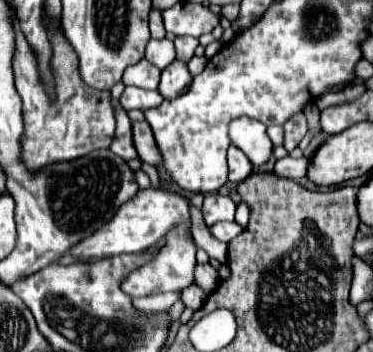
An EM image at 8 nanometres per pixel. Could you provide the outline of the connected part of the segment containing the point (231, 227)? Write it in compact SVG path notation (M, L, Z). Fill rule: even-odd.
M217 222L217 224L209 226L209 232L211 232L211 236L213 236L215 240L227 244L227 242L231 242L237 234L241 234L243 228L241 228L237 222Z

